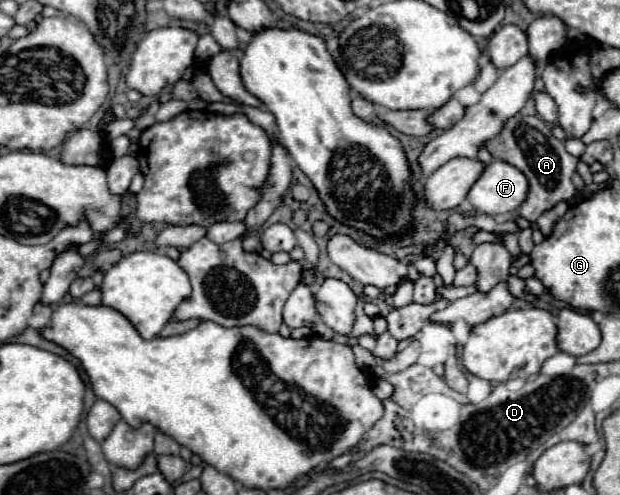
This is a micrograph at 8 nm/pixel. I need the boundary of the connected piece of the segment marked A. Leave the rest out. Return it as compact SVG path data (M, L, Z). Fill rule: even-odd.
M516 115L510 121L506 121L502 133L490 141L486 141L484 145L492 155L504 159L506 163L518 167L530 181L530 193L528 199L518 207L518 217L536 223L536 219L544 213L550 211L556 203L560 201L568 201L580 193L588 193L588 189L578 191L572 185L572 175L576 171L576 163L578 159L570 153L566 153L564 143L558 141L548 123L540 117L530 117L530 115Z

